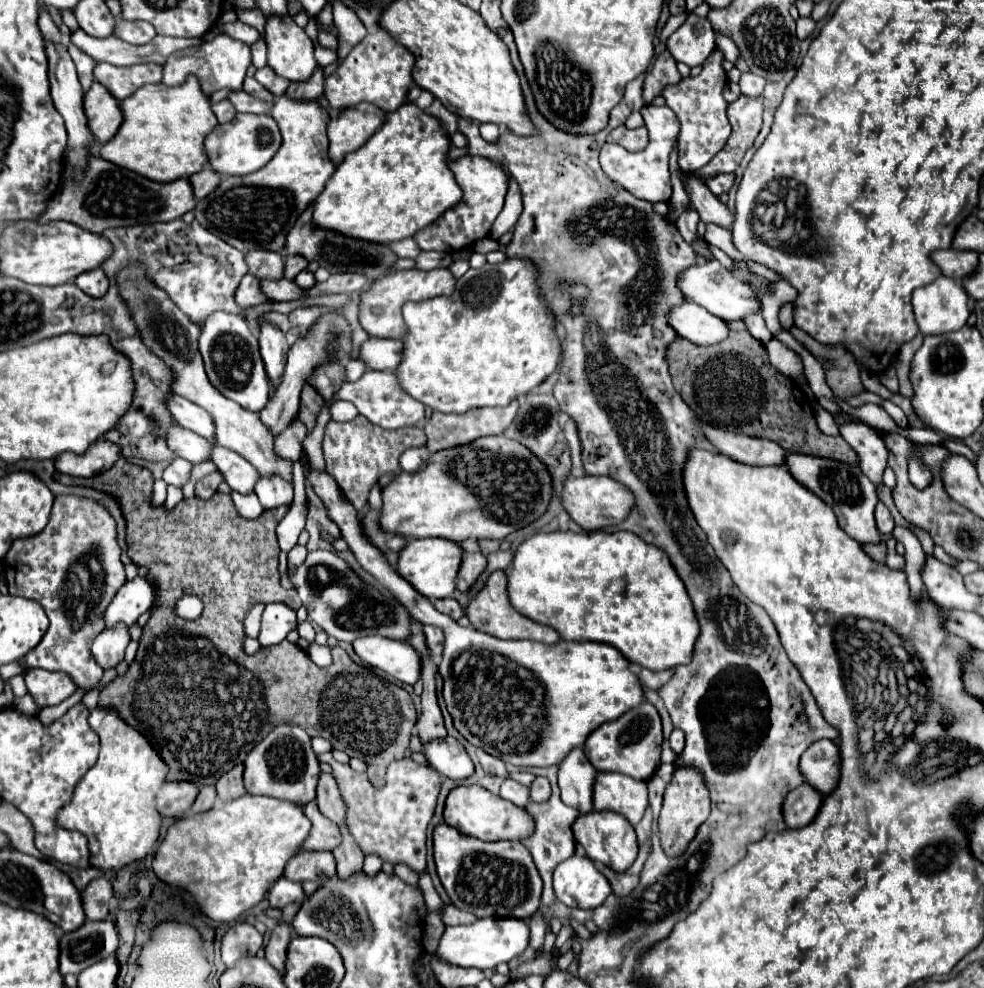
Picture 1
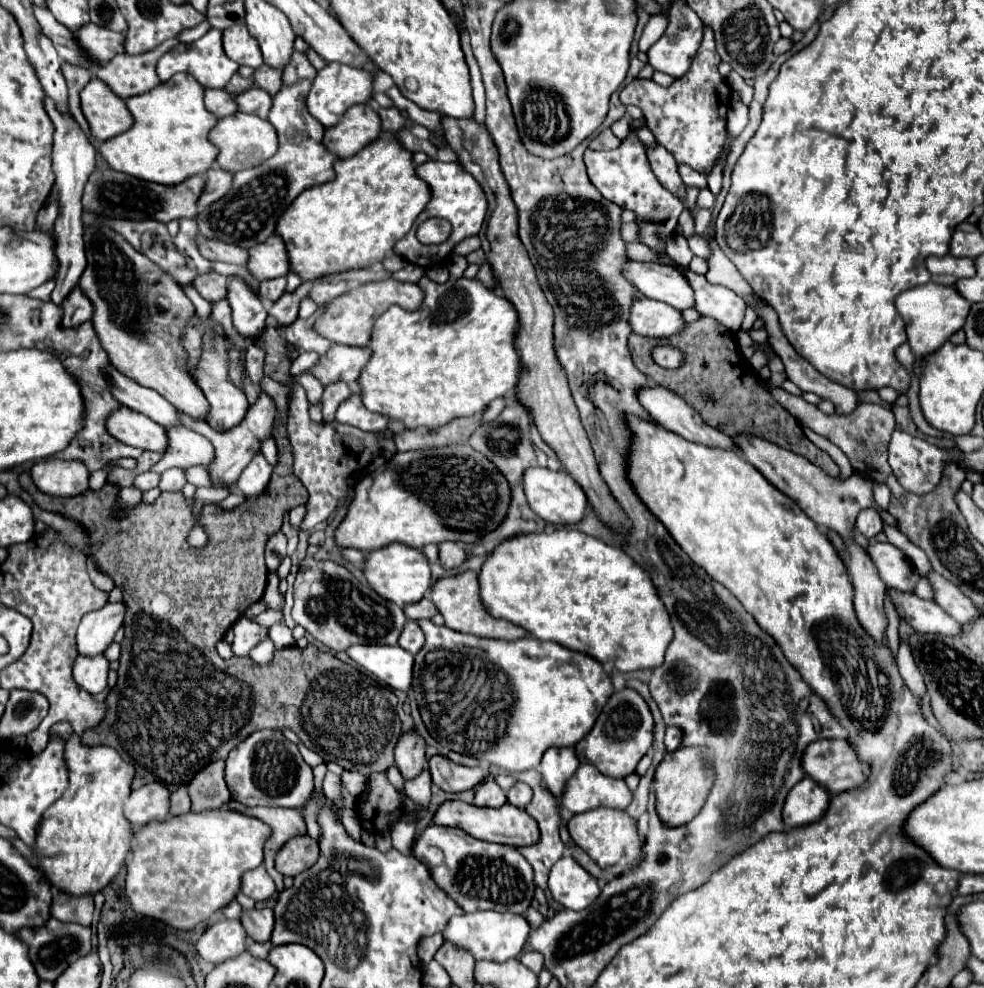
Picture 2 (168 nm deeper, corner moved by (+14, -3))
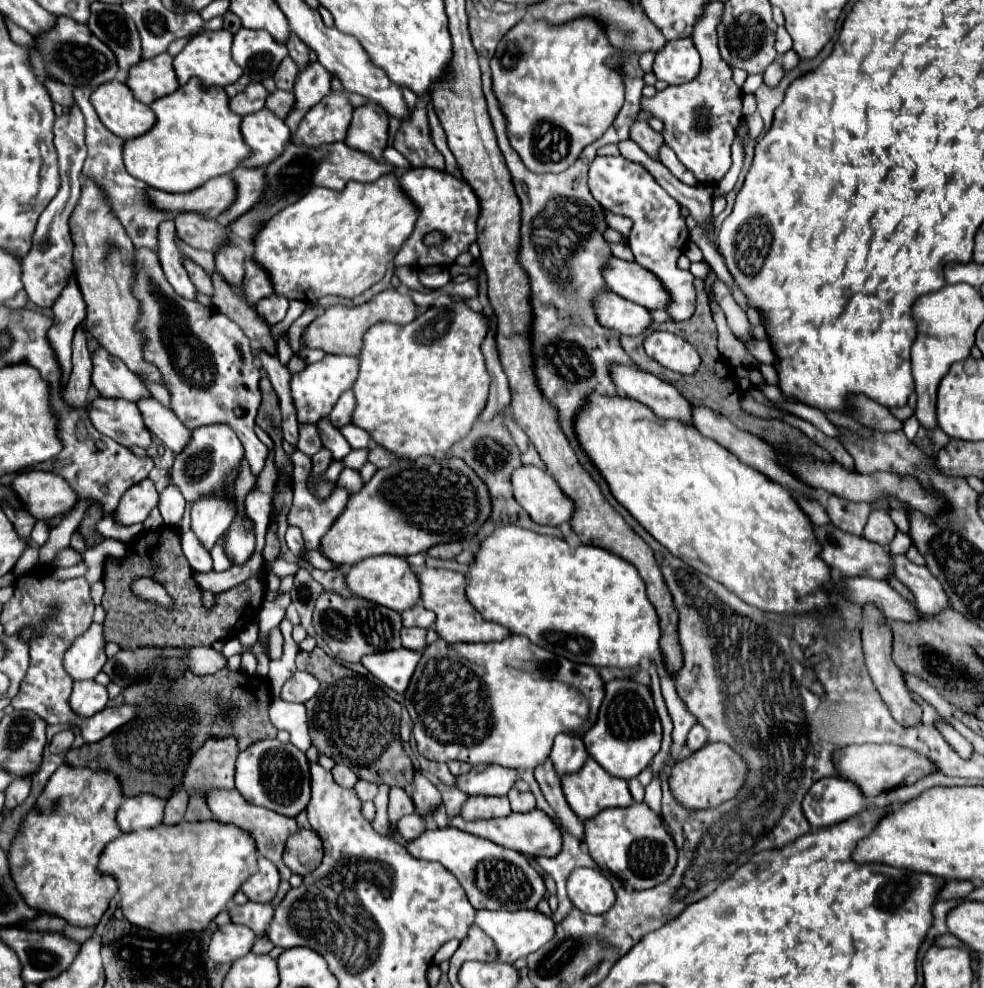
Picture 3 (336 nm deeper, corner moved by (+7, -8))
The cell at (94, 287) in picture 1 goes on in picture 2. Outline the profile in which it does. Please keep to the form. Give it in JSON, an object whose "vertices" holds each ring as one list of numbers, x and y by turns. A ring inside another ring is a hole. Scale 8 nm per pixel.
{"vertices":[[77,285,69,297,65,297,65,303,63,303,63,325,65,327,77,327,81,325,83,321,91,319,93,315,93,305,89,301,89,297,81,291,81,287]]}

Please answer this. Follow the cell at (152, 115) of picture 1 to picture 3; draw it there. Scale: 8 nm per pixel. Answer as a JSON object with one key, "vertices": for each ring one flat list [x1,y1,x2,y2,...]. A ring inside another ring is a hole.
{"vertices":[[192,78,174,94,152,102,150,108,156,114,156,124,140,138,124,142,124,164,128,174,144,180,156,190,190,192,210,178,230,174,252,156,240,132,242,118,228,108,228,94,224,88,206,88,200,80]]}

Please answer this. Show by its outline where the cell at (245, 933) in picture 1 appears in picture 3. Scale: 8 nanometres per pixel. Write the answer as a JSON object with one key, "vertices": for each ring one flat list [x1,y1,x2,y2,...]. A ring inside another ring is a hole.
{"vertices":[[230,922,226,926,220,926,214,932,208,956,218,964,234,962,234,960,246,956,252,950,254,942,256,942,256,934,248,926]]}

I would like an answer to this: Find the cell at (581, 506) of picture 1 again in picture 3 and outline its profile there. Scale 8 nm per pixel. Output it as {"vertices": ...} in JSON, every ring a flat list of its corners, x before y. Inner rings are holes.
{"vertices":[[520,466,512,472,512,490,516,502,538,524,558,526,572,518,572,502,562,496,552,476,536,466]]}

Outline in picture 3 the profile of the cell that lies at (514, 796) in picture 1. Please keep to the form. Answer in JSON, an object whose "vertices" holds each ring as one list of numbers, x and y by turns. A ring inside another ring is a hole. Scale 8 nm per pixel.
{"vertices":[[470,796,460,810,460,816,464,820,490,820,490,818,502,818,508,816,510,802,506,796]]}

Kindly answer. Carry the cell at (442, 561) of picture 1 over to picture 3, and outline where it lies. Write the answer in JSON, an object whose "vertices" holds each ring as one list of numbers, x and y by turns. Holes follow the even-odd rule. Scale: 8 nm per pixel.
{"vertices":[[386,554,386,556,366,558,346,572,344,582,346,582,348,590,352,592,352,596,360,596,364,600,376,602,384,608,392,608,396,612,404,612,404,610,412,608,414,604,418,604,418,600,420,600,418,578,416,578,414,570,410,568,410,564,406,562,406,558,402,558,402,556]]}

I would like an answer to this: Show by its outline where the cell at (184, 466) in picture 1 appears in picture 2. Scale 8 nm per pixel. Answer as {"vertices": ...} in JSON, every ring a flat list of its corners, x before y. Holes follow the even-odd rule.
{"vertices":[[145,471,141,475,137,475,135,479,135,487,139,487,141,491,149,491,153,487,157,487,161,481,161,473,155,473,155,471]]}

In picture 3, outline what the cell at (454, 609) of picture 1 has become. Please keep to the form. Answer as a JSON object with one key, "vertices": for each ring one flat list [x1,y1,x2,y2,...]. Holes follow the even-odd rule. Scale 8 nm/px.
{"vertices":[[416,604,416,606,412,606,410,610,404,610,404,612,402,612,402,620,404,620,404,626,406,626,406,628,410,628,410,626,430,628,430,626,434,624,436,616,434,616,434,612,430,612,430,610,426,610,424,606]]}

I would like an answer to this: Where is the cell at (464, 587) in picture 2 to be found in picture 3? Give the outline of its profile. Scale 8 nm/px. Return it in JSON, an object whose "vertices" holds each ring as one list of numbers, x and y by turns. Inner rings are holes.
{"vertices":[[424,568,420,572,416,572,418,582,420,582,420,600,422,606,432,610,436,614,436,622,434,622,434,630,436,634,446,640,448,644,456,644,456,642,494,642,494,640,504,640,506,636,510,636,510,632,494,622,486,622,468,602,466,594,464,594,464,574,454,572,454,570,434,570,434,568]]}

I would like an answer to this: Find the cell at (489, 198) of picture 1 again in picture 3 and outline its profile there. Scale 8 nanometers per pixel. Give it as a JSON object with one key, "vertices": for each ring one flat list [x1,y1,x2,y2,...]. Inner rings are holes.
{"vertices":[[410,168,400,178,400,188,406,190,410,200,418,208,418,220,410,238,402,244,398,254,394,256,396,266,410,266,410,268,426,268,426,266,450,266,454,264,460,252,466,252,468,246,476,240,476,220,480,214,480,204,474,190,464,182,448,172,432,170,432,168],[428,232,440,232,446,242,438,246,426,246,424,236]]}

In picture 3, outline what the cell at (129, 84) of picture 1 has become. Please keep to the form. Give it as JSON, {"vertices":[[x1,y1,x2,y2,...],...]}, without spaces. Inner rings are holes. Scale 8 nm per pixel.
{"vertices":[[168,52,130,68,126,84,134,92,136,100,144,104,152,104,154,100,172,94,180,86,174,74,172,56]]}

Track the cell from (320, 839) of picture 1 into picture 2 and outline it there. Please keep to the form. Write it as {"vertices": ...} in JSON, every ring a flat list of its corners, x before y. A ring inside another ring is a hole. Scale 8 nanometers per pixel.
{"vertices":[[229,801,229,805,245,815,259,817,263,823,267,823,273,829,273,837,267,841,265,847,265,863,269,867,269,875,273,877,273,859,275,853,293,837,305,835,307,827,297,809,281,809,281,807,243,807,235,801]]}

